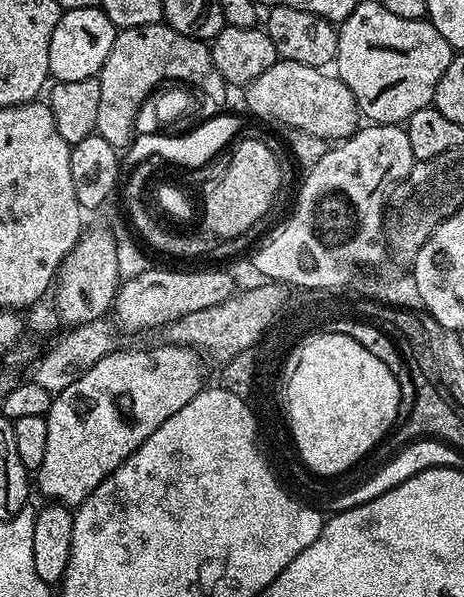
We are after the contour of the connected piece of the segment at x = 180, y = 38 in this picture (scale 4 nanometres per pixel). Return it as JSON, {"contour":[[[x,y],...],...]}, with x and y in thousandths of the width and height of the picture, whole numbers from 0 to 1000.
{"contour":[[[353,39],[250,52],[244,84],[235,84],[235,97],[226,97],[211,124],[218,173],[209,178],[207,223],[226,231],[235,245],[272,251],[295,226],[291,199],[308,173],[356,137],[358,129],[377,127],[420,134],[422,144],[450,164],[455,181],[481,181],[476,178],[489,168],[494,142],[476,117],[468,117],[453,79],[440,69],[381,57],[381,50]]]}

